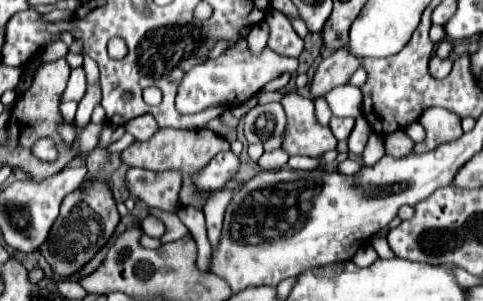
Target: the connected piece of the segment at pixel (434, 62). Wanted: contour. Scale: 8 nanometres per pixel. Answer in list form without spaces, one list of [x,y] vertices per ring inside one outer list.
[[[432,58],[430,60],[430,74],[434,78],[444,78],[448,72],[452,70],[452,58],[446,58],[446,60],[440,60],[440,58]]]

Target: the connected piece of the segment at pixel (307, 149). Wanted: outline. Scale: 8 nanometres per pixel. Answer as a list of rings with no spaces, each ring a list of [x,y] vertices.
[[[286,94],[282,98],[282,106],[286,110],[288,116],[288,126],[286,126],[286,136],[282,142],[282,148],[290,154],[290,156],[322,156],[328,150],[336,150],[336,138],[330,132],[328,126],[320,126],[316,122],[314,116],[314,100],[310,98],[302,98],[298,94]]]

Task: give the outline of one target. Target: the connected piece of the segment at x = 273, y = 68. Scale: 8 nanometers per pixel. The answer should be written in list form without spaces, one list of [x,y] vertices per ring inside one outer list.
[[[240,40],[232,50],[226,50],[220,58],[198,64],[190,72],[186,72],[182,82],[186,82],[188,86],[188,114],[196,114],[218,102],[226,106],[238,106],[250,96],[254,96],[266,82],[274,80],[278,74],[294,72],[296,68],[298,68],[296,58],[278,56],[270,48],[266,48],[260,56],[252,56],[246,46],[246,40]]]

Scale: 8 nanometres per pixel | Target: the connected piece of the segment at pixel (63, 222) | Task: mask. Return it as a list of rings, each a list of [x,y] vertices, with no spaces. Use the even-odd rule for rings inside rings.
[[[90,180],[84,192],[72,192],[64,198],[60,206],[60,216],[56,218],[50,236],[44,240],[38,252],[46,258],[54,274],[58,274],[60,278],[70,278],[72,274],[80,272],[106,246],[118,222],[120,214],[116,210],[110,186],[104,180]]]

